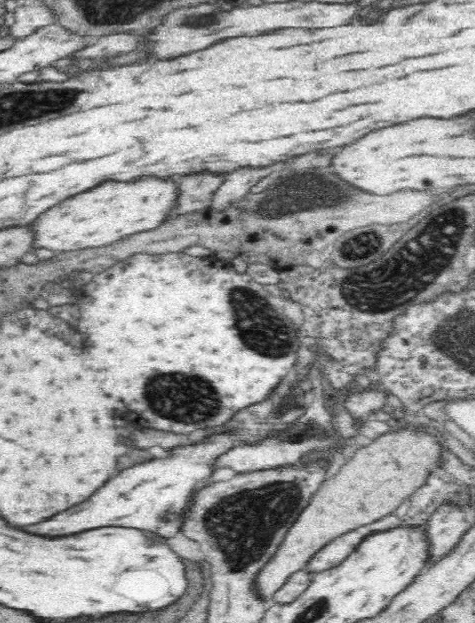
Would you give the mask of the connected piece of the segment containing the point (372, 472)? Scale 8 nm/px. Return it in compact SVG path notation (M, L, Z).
M393 429L347 458L345 464L329 479L324 479L297 520L289 526L269 561L254 574L251 592L262 603L272 603L277 590L308 563L329 541L355 528L371 524L393 512L400 503L425 484L426 477L437 467L439 441L425 431Z

